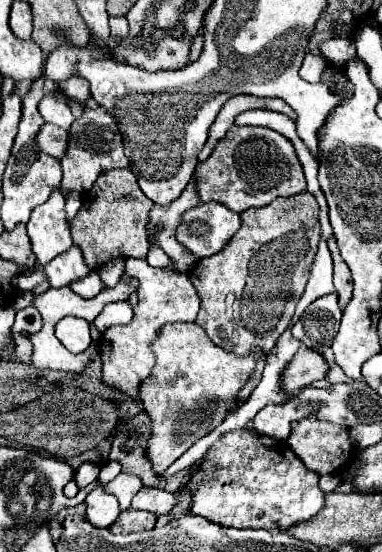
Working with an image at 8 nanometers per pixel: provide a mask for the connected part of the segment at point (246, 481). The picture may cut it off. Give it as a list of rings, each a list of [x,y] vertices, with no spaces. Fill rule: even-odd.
[[[237,428],[223,434],[207,454],[189,468],[187,490],[193,492],[189,514],[205,516],[219,526],[231,528],[263,528],[269,532],[287,532],[297,522],[311,520],[323,508],[323,490],[319,488],[319,476],[305,468],[305,464],[291,452],[287,442],[267,438],[255,428]]]

